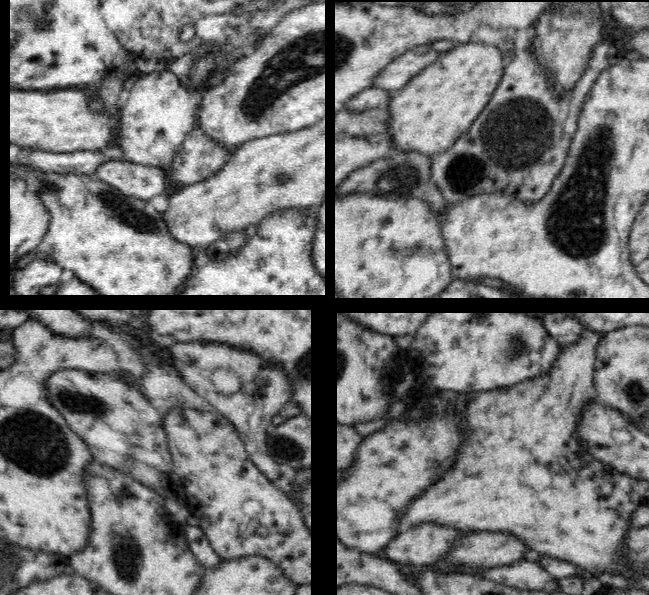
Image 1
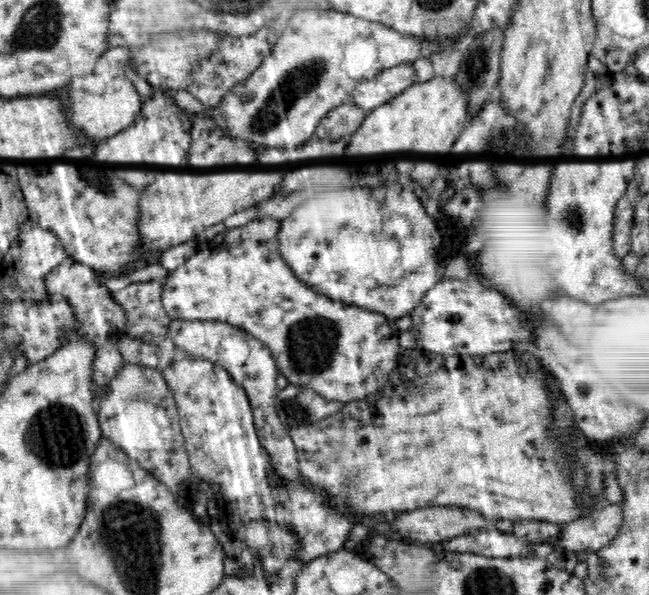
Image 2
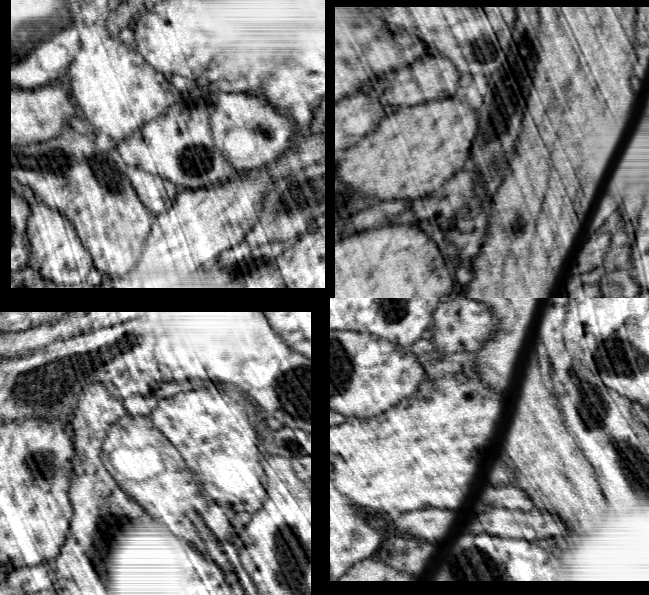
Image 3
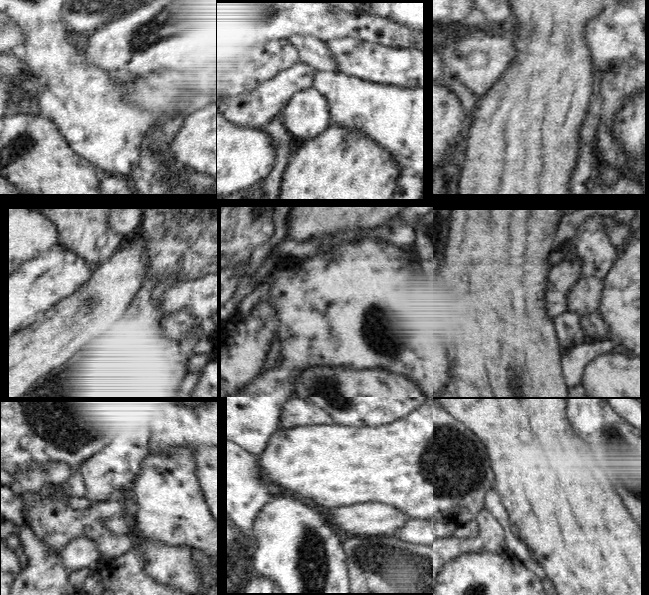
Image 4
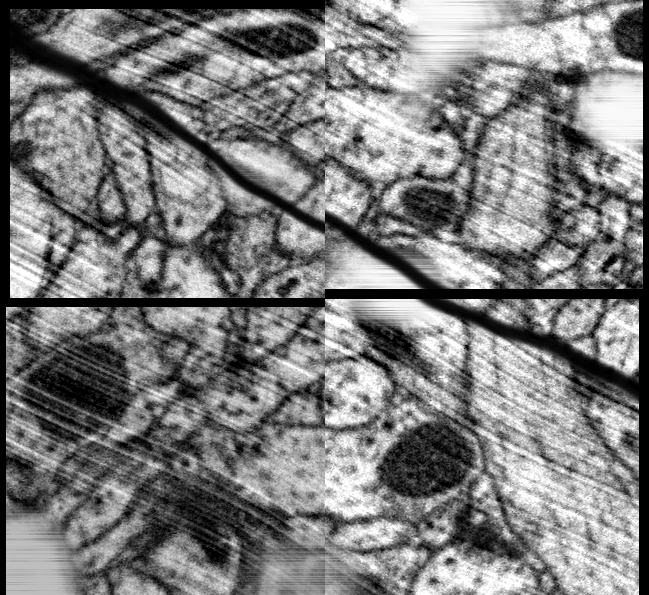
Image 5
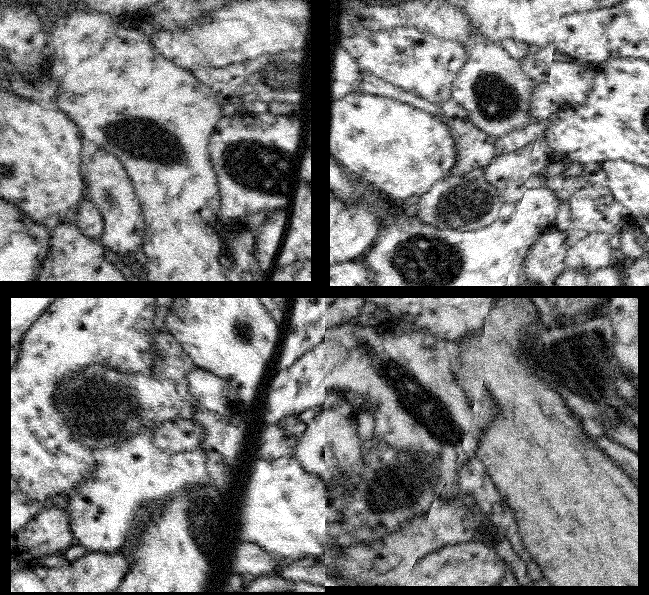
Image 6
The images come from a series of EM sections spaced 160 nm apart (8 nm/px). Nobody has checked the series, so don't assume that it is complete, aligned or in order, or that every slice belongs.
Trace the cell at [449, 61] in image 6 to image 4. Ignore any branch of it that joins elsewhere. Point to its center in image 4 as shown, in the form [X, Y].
[385, 65]

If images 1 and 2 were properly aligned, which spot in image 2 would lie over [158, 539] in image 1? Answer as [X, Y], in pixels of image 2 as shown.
[168, 525]

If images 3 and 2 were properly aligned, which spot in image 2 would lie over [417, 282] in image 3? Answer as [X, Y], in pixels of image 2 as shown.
[408, 256]

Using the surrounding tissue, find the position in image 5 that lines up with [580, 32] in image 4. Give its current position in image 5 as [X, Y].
[556, 40]

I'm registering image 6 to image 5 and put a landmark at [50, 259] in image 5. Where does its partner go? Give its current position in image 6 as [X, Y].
[40, 265]

